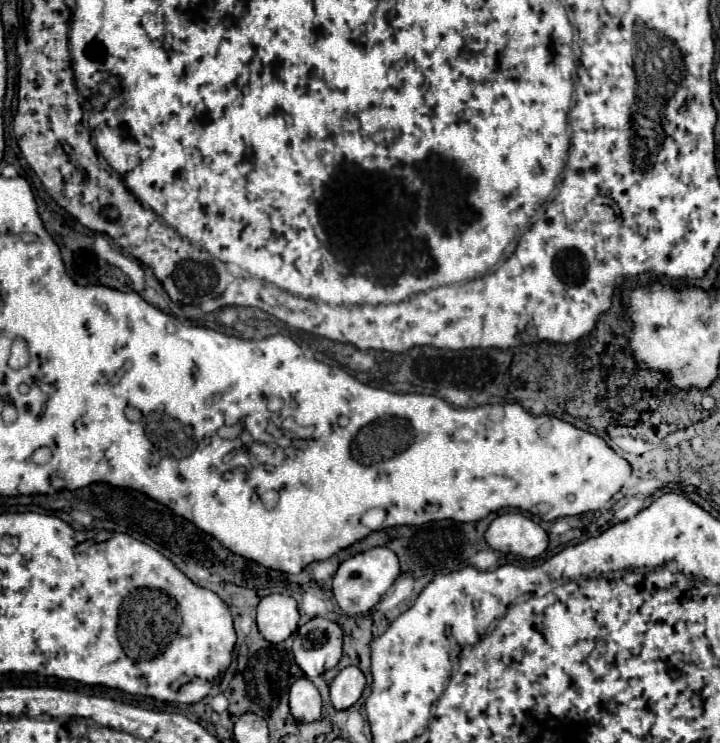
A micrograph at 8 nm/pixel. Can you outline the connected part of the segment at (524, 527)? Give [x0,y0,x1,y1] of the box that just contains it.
[486,512,548,558]

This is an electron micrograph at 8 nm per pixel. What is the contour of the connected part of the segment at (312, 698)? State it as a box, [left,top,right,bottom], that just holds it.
[290,678,322,722]

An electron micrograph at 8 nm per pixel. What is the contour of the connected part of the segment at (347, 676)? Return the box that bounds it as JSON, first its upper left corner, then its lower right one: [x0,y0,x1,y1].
[330,666,366,710]

